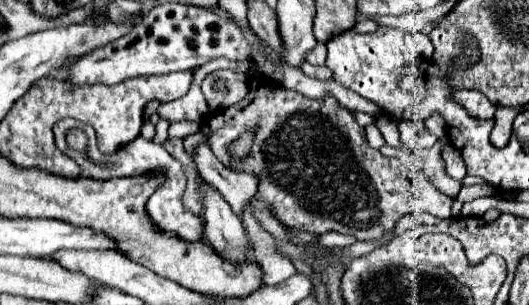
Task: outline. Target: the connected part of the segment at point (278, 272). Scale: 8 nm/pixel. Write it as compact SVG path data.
M252 197L248 207L244 209L242 221L244 221L244 227L248 231L252 249L254 249L254 259L262 267L264 285L278 285L278 283L282 283L294 275L294 265L288 257L284 257L276 249L276 239L268 231L264 231L262 225L258 223L258 219L254 217L254 213L252 213L254 199L256 197Z

